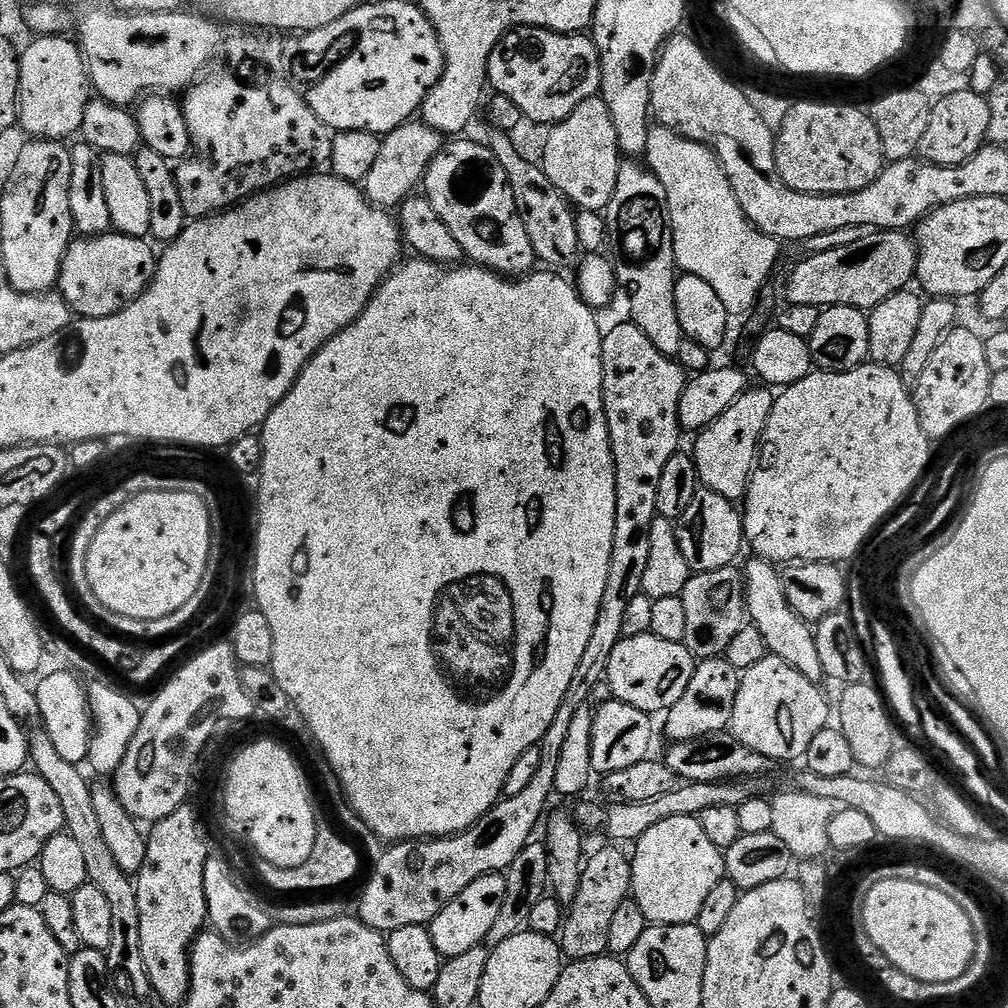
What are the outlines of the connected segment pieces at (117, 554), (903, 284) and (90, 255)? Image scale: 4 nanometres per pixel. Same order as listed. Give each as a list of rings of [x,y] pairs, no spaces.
[[[150,492],[132,494],[94,534],[86,554],[90,590],[119,616],[161,620],[186,606],[202,583],[210,558],[211,518],[206,502],[195,494]]]
[[[876,230],[865,236],[868,236],[865,240],[856,240],[853,244],[842,245],[841,248],[828,248],[825,252],[816,252],[809,260],[794,265],[792,273],[788,276],[788,285],[784,288],[785,294],[788,295],[787,303],[814,306],[821,310],[838,306],[871,310],[886,302],[886,298],[890,298],[896,292],[905,291],[911,285],[908,283],[917,279],[918,253],[915,239],[904,230]]]
[[[109,230],[103,236],[89,236],[73,239],[72,245],[62,258],[60,271],[59,295],[72,309],[77,317],[86,320],[97,320],[118,314],[130,302],[134,302],[147,290],[152,276],[156,273],[157,253],[152,253],[153,245],[139,236],[123,236],[121,232]]]

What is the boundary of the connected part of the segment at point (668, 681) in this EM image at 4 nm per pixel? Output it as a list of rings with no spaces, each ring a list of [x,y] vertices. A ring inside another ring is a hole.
[[[647,632],[626,636],[618,642],[618,646],[614,646],[606,679],[613,697],[626,702],[626,706],[634,706],[634,710],[649,714],[664,714],[674,706],[674,702],[678,702],[678,698],[682,698],[686,686],[690,686],[697,663],[684,643],[666,642]]]

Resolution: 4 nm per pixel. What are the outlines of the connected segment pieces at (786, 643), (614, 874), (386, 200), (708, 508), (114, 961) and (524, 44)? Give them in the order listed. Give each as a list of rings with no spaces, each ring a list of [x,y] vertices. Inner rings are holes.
[[[752,558],[748,568],[743,569],[743,574],[746,616],[751,624],[758,626],[758,630],[762,630],[762,638],[766,638],[769,653],[782,658],[782,662],[794,666],[794,670],[798,670],[802,678],[810,678],[810,682],[823,685],[826,677],[818,655],[818,642],[813,625],[798,614],[794,614],[784,593],[784,581],[777,565]]]
[[[608,847],[612,848],[600,848],[583,861],[578,894],[567,909],[564,927],[558,936],[563,955],[569,961],[594,958],[608,952],[610,922],[614,919],[618,906],[629,899],[632,891],[631,859],[627,855],[623,856],[619,847]]]
[[[409,122],[387,133],[380,141],[378,158],[370,174],[362,181],[362,191],[371,204],[385,210],[396,210],[404,200],[423,185],[430,162],[442,147],[442,137],[423,122]]]
[[[701,487],[691,500],[686,514],[675,521],[678,534],[678,546],[682,546],[682,554],[692,567],[693,573],[709,572],[733,567],[737,563],[740,551],[745,551],[744,518],[741,509],[722,494]]]
[[[43,730],[28,732],[28,759],[36,775],[42,777],[46,786],[54,790],[54,794],[58,794],[67,835],[72,836],[74,842],[78,842],[86,861],[88,883],[102,890],[110,906],[113,937],[110,938],[110,946],[106,953],[109,969],[113,973],[121,972],[122,975],[128,976],[128,984],[138,999],[144,1000],[147,996],[151,997],[153,990],[150,986],[150,978],[142,962],[142,918],[138,914],[136,882],[129,873],[122,870],[122,866],[118,866],[113,852],[107,848],[102,838],[102,825],[99,824],[98,813],[94,810],[93,785],[88,784],[87,778],[80,773],[81,769],[77,765],[66,762],[66,758],[62,758],[62,754],[54,750],[54,742],[50,742],[48,732]]]
[[[517,28],[494,46],[488,59],[488,84],[495,95],[510,98],[522,110],[525,121],[551,126],[574,114],[574,109],[582,106],[586,98],[599,93],[600,55],[588,34]],[[532,48],[540,48],[533,60]]]

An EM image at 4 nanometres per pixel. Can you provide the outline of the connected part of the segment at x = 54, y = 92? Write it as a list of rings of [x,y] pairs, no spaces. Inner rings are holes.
[[[36,36],[28,49],[20,52],[20,118],[19,127],[25,128],[32,138],[42,140],[67,141],[67,136],[76,136],[82,126],[82,118],[86,114],[86,106],[90,99],[90,81],[88,65],[84,62],[84,54],[75,39],[68,40],[63,36]]]

